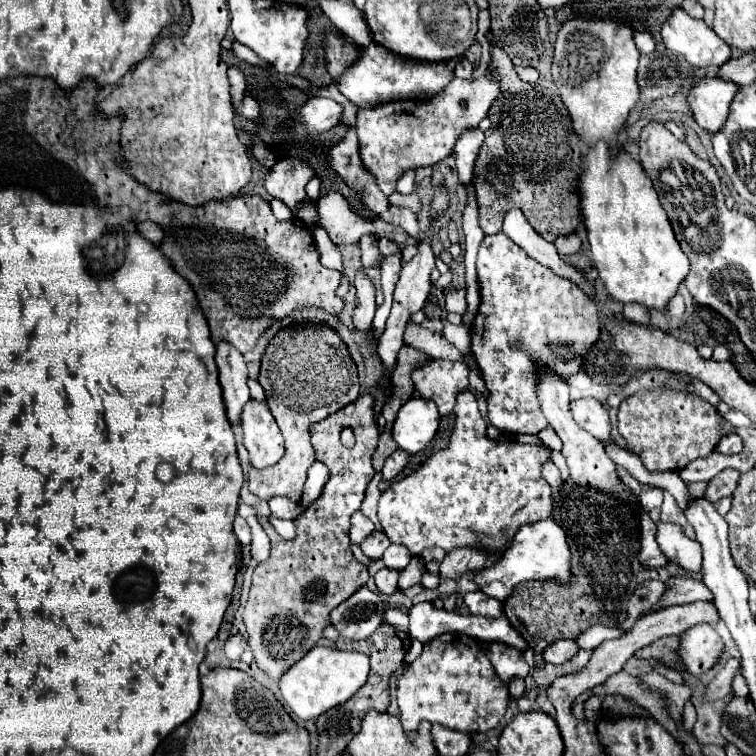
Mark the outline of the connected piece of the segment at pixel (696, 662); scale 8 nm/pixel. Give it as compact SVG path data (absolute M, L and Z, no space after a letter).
M698 625L686 629L680 635L678 657L684 663L686 671L692 675L706 673L720 657L724 643L720 635L710 625Z

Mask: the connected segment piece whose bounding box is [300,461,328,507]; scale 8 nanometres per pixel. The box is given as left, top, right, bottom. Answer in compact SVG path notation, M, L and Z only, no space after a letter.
M314 461L312 469L308 471L308 479L306 479L306 485L304 485L304 493L302 493L302 501L300 503L304 507L308 507L310 503L314 503L320 497L326 481L328 481L328 469L326 469L326 465L320 463L320 461Z

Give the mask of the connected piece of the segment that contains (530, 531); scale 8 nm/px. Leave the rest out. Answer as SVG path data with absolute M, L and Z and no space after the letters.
M554 519L536 521L532 525L520 527L512 545L508 545L508 549L504 551L504 557L500 561L496 561L492 567L478 571L474 581L480 585L480 591L484 591L486 595L490 595L498 601L504 601L512 593L512 587L520 581L554 579L560 585L568 585L572 581L570 555L572 553L570 553L570 545L566 541L564 529Z

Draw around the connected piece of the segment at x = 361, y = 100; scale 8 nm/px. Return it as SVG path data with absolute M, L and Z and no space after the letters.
M370 43L358 59L344 69L340 77L334 79L334 85L338 91L348 97L356 107L366 109L378 103L388 103L396 99L428 99L434 97L438 91L446 87L448 81L454 77L456 59L452 61L414 61L414 59L402 59L400 55L394 55L392 51L384 49L378 43Z

